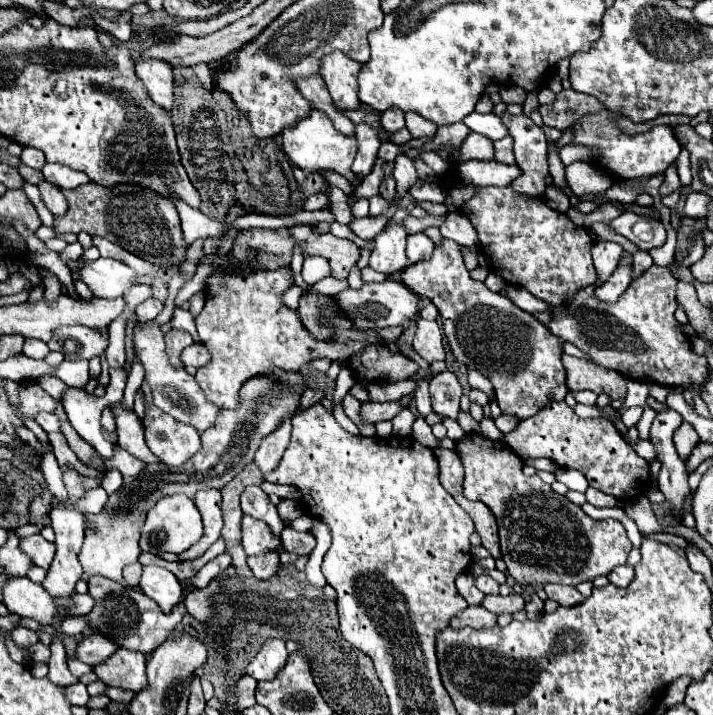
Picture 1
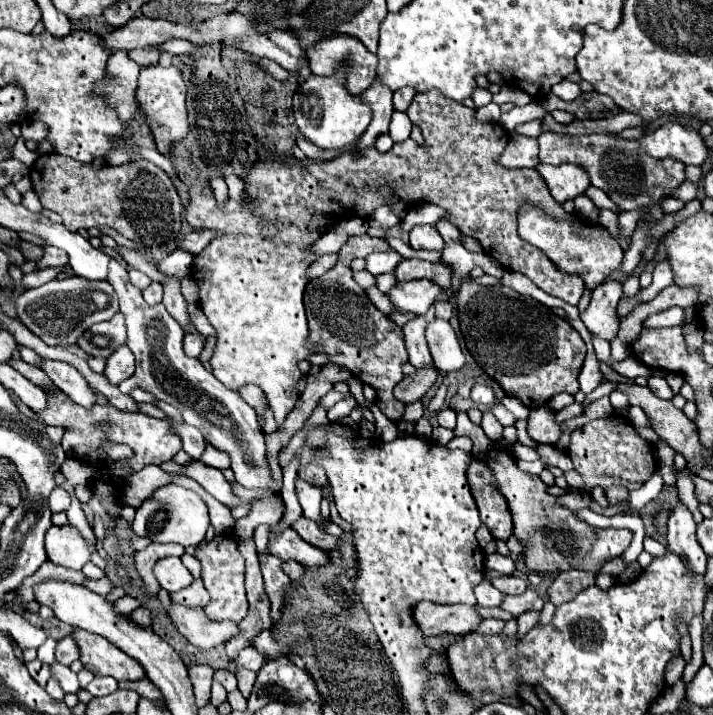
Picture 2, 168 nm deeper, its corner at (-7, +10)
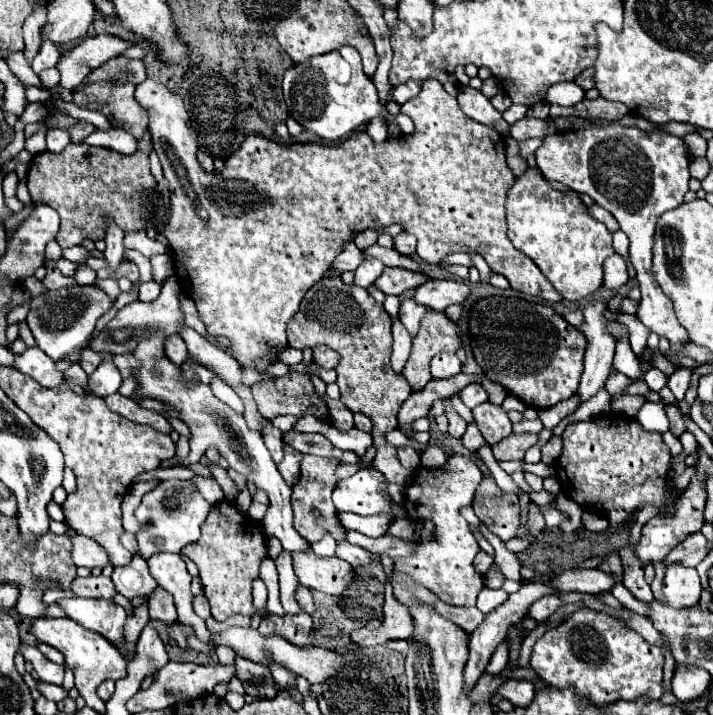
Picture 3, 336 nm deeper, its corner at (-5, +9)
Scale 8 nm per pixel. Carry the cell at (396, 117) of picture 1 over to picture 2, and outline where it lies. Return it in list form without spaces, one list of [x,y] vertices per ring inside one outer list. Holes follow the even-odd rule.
[[[400,88],[400,90],[396,90],[394,92],[394,108],[400,110],[400,112],[406,112],[408,106],[410,106],[410,102],[412,102],[412,98],[414,98],[414,94],[416,94],[416,90],[412,90],[412,88]]]

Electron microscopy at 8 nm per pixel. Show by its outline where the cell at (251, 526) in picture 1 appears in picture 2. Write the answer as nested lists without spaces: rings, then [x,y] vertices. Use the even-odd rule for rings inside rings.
[[[292,528],[280,532],[278,536],[270,532],[268,546],[270,546],[270,550],[272,550],[274,556],[278,556],[282,560],[296,560],[304,568],[320,568],[320,566],[328,566],[330,564],[328,552],[324,552],[324,550],[308,544]]]

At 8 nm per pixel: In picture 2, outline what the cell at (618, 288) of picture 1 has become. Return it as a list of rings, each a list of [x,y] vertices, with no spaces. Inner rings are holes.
[[[604,282],[600,284],[590,298],[588,308],[580,314],[584,326],[592,332],[592,336],[612,342],[618,334],[618,300],[622,298],[622,284],[620,282]]]

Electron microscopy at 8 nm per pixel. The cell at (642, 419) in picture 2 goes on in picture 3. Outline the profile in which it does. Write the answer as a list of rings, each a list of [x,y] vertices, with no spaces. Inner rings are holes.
[[[644,403],[642,409],[636,413],[640,427],[648,433],[666,433],[668,431],[668,417],[664,413],[662,403]]]

